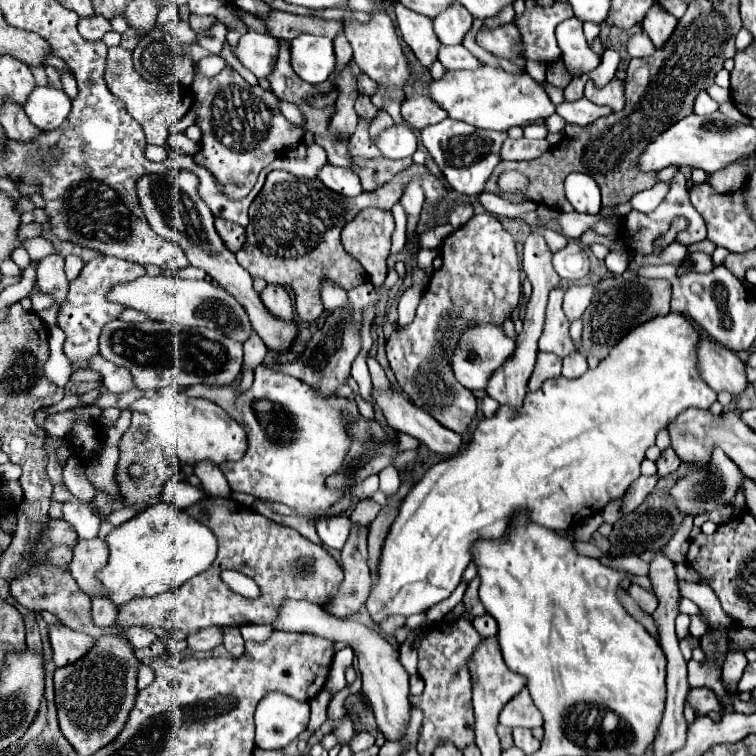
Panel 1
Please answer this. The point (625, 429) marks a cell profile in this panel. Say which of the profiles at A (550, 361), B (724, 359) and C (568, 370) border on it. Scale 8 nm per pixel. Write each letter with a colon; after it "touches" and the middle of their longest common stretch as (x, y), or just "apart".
A: touches (543, 382)
B: touches (697, 368)
C: touches (574, 377)

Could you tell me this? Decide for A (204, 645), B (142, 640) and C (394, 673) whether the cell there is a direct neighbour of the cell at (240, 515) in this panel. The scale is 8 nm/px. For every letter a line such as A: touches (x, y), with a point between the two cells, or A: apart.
A: touches (205, 627)
B: touches (134, 625)
C: touches (293, 599)

